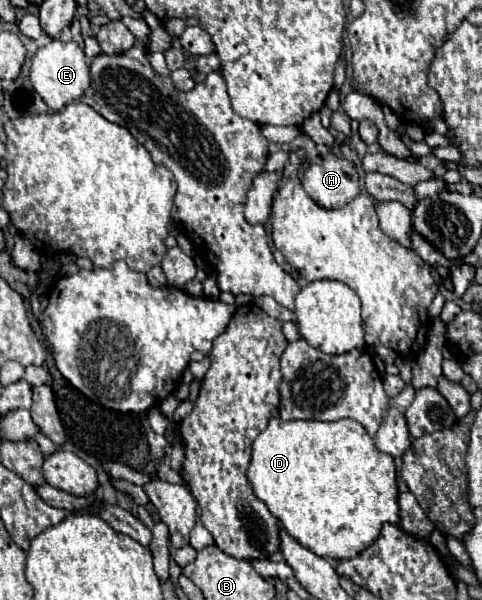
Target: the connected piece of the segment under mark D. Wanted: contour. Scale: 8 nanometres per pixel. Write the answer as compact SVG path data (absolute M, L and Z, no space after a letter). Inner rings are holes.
M272 416L266 430L252 444L248 480L258 500L262 500L286 532L316 556L346 560L358 556L378 540L382 524L398 524L398 488L396 465L392 456L376 450L374 440L356 420L336 422L318 420L282 420Z

